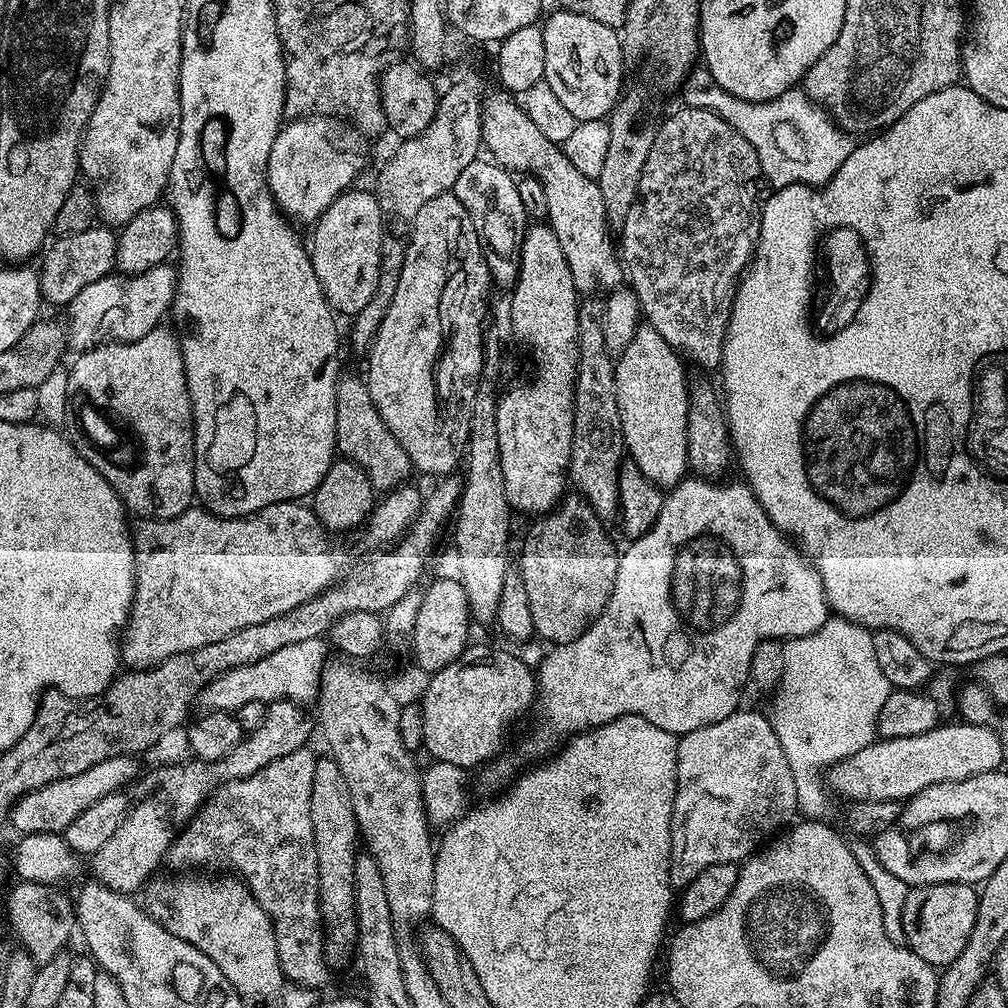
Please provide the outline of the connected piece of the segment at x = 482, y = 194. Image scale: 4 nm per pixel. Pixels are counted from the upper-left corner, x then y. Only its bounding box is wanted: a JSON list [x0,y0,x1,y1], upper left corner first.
[454,158,530,290]

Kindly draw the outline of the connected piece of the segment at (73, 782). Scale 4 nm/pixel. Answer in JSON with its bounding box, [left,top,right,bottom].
[10,754,137,834]

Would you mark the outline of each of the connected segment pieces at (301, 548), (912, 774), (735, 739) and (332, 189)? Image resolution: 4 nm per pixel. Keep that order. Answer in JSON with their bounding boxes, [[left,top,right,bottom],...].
[[118,500,349,670],[827,722,1003,802],[670,710,798,890],[264,116,365,221]]

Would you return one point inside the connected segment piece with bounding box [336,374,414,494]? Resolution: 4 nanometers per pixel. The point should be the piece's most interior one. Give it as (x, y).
(361, 437)

